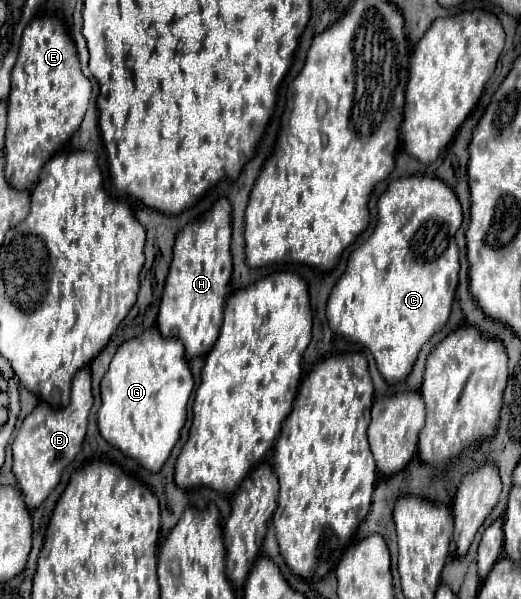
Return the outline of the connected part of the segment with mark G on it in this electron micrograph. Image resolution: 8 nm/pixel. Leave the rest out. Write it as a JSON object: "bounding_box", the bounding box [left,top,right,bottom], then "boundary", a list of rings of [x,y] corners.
{"bounding_box":[99,327,193,473],"boundary":[[[151,327],[117,349],[101,381],[99,431],[107,443],[155,473],[179,441],[191,391],[193,377],[181,341],[165,339]]]}

